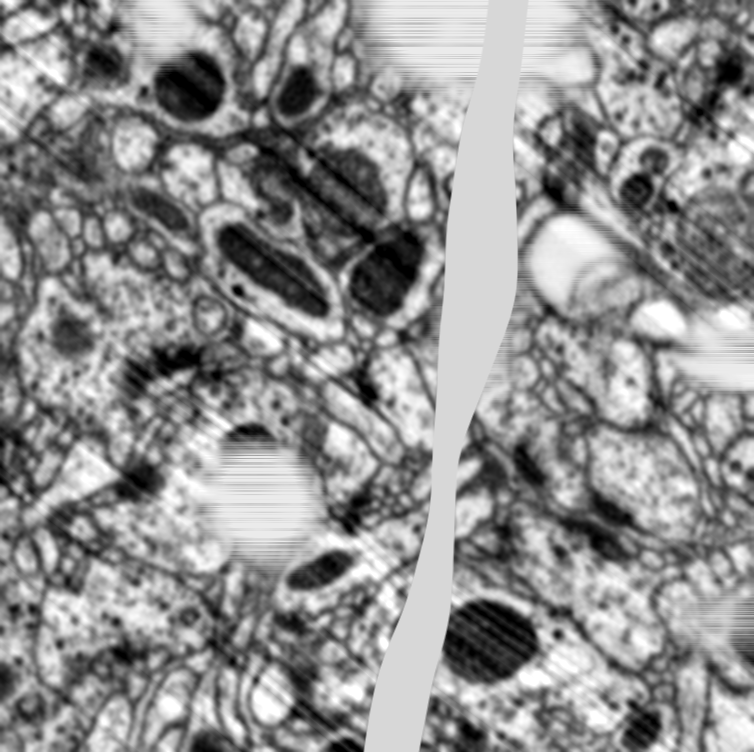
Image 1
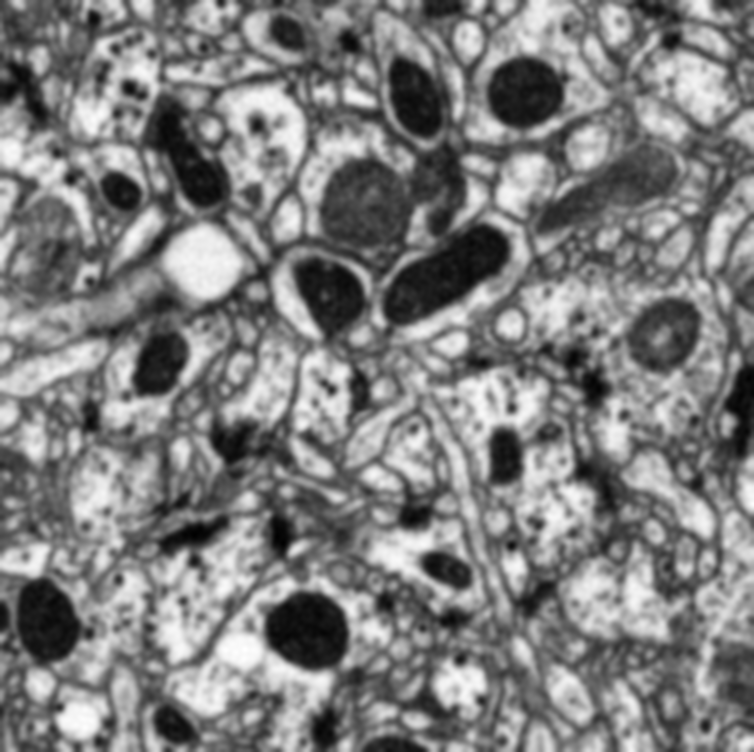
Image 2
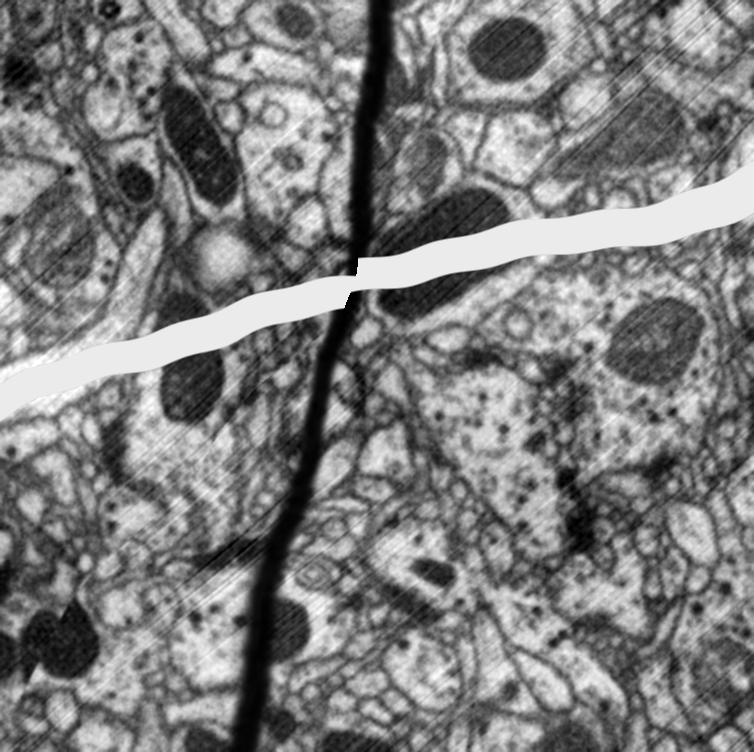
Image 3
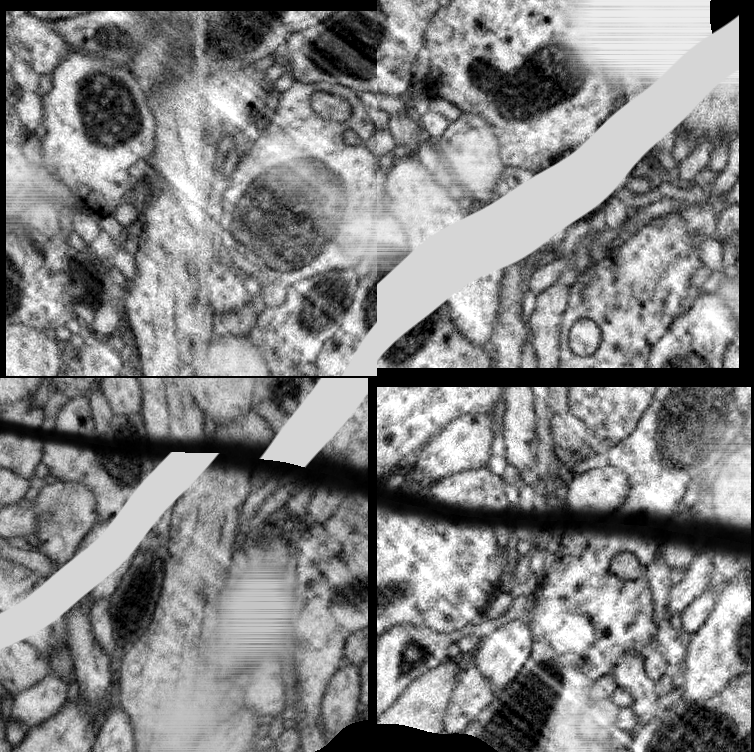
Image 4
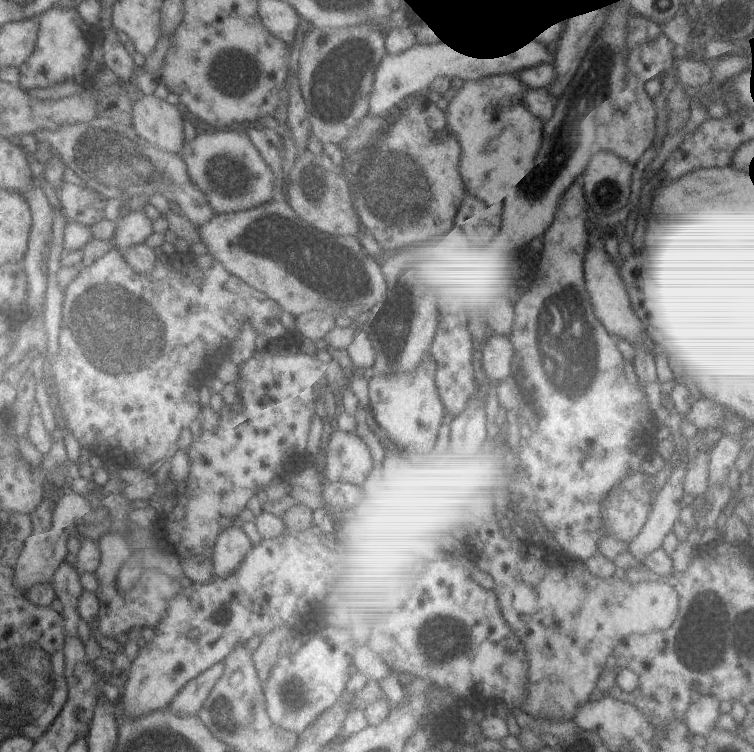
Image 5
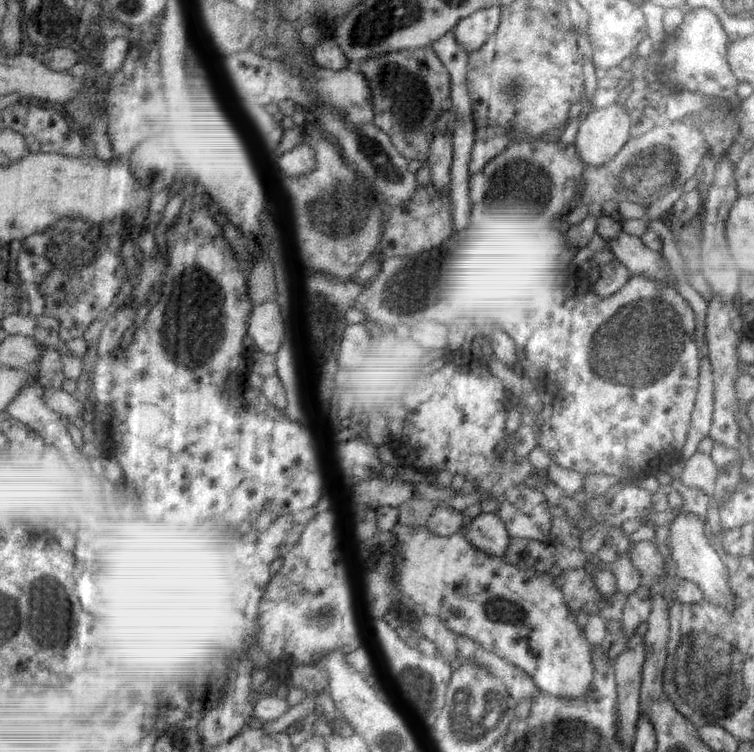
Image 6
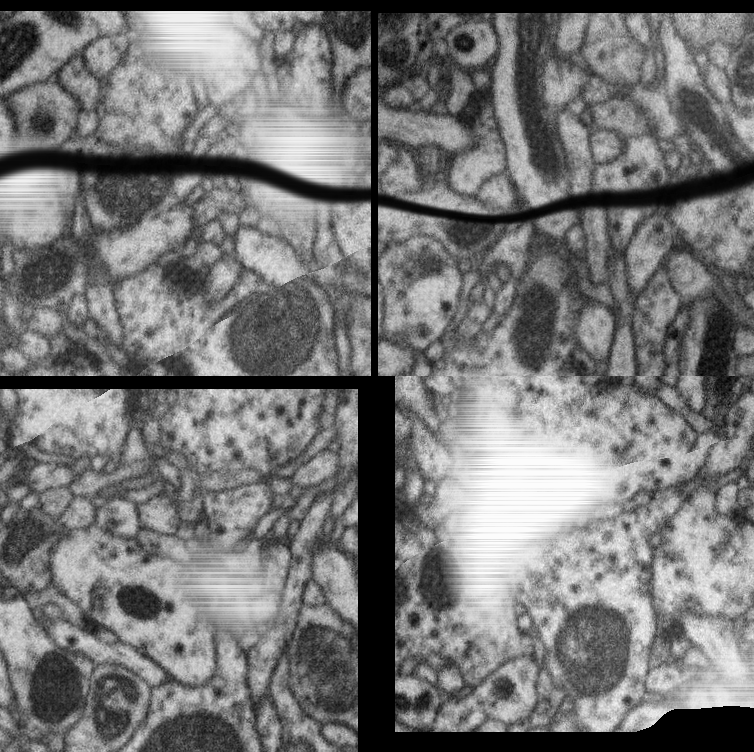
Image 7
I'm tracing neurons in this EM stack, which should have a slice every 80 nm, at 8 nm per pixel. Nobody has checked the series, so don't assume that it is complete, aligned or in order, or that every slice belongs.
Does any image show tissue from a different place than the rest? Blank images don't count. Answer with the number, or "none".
4

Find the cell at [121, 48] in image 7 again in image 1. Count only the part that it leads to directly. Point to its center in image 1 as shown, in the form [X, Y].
[249, 29]

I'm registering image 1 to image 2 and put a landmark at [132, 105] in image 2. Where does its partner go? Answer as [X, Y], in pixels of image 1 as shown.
[622, 101]

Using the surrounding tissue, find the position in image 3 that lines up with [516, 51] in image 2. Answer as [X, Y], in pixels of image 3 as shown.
[499, 11]

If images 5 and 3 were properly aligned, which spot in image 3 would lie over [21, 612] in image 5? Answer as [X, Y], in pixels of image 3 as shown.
[721, 602]

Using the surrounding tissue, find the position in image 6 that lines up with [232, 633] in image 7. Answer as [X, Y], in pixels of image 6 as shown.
[604, 636]

